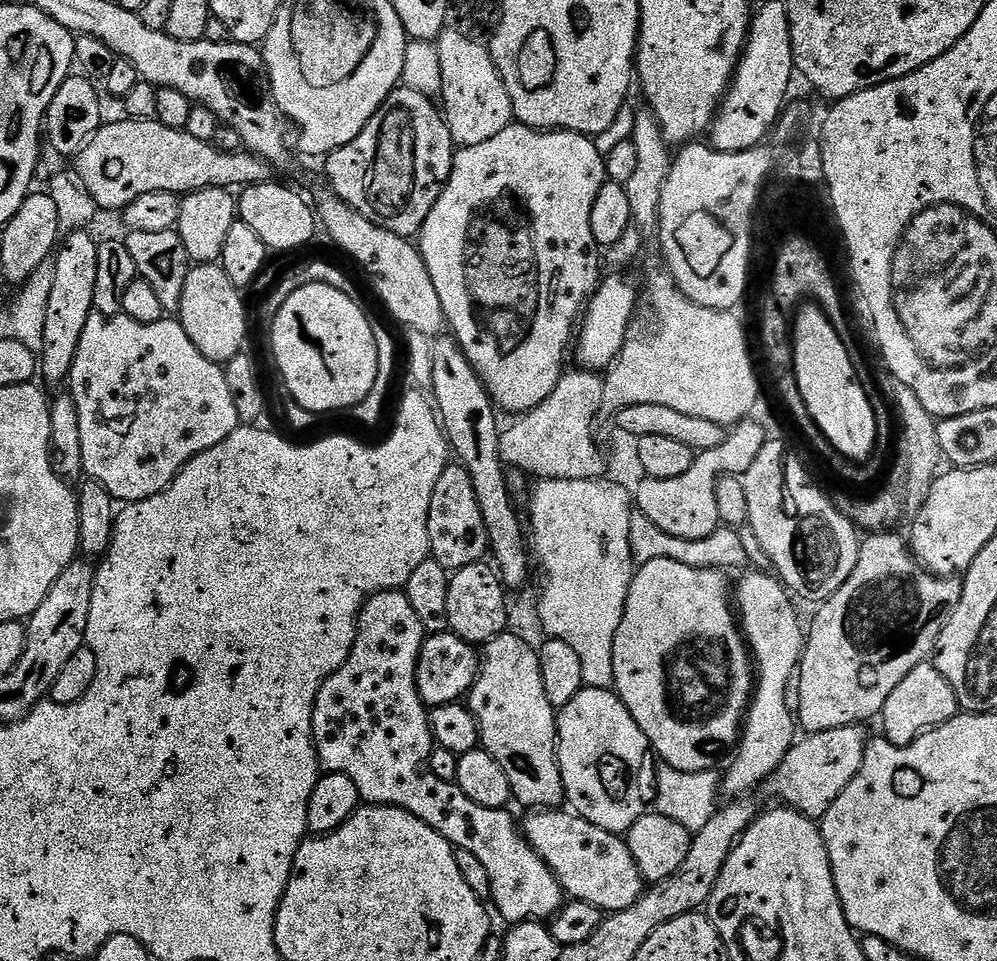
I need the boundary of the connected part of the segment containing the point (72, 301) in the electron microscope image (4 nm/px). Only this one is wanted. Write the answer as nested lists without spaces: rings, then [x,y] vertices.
[[[85,230],[72,233],[63,239],[54,253],[54,286],[50,286],[50,294],[46,297],[48,304],[44,308],[44,353],[38,356],[38,372],[43,383],[61,384],[67,381],[70,370],[74,366],[74,358],[78,354],[78,342],[82,342],[82,330],[86,330],[86,322],[94,311],[94,285],[98,283],[98,250],[100,244],[91,236],[92,232]]]

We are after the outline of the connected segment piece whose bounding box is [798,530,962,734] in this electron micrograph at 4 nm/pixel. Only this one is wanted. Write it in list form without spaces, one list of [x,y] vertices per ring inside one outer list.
[[[884,530],[879,534],[872,534],[869,540],[865,539],[860,546],[860,557],[854,566],[854,574],[850,574],[850,578],[839,588],[829,600],[823,601],[819,605],[820,608],[816,612],[816,617],[812,620],[812,628],[807,629],[806,643],[804,645],[804,657],[800,659],[800,667],[798,669],[798,684],[800,680],[800,712],[798,708],[798,724],[801,729],[805,728],[805,733],[817,734],[828,730],[838,730],[845,728],[851,724],[863,725],[864,720],[868,720],[871,716],[879,717],[884,711],[886,700],[890,698],[890,694],[894,694],[894,690],[898,686],[898,682],[902,682],[902,678],[906,678],[906,674],[910,674],[910,670],[914,670],[919,664],[925,663],[935,653],[936,643],[940,641],[940,631],[943,630],[948,622],[948,617],[958,606],[960,601],[961,581],[956,578],[941,578],[933,576],[931,572],[925,572],[919,564],[916,563],[915,556],[907,539],[904,540],[900,536],[892,536],[891,531]]]

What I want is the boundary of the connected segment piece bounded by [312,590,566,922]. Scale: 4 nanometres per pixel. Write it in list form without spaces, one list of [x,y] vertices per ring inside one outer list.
[[[403,591],[382,592],[379,596],[372,597],[364,605],[364,609],[360,612],[360,623],[356,626],[356,641],[352,647],[350,658],[330,679],[324,681],[319,694],[316,695],[316,705],[312,715],[312,740],[316,744],[316,758],[319,760],[320,767],[325,773],[337,772],[338,774],[346,774],[346,778],[350,778],[350,782],[354,782],[354,786],[358,786],[361,801],[367,802],[372,806],[387,806],[406,810],[410,814],[414,814],[414,818],[426,822],[426,826],[430,826],[438,834],[442,834],[442,838],[446,838],[453,848],[469,851],[475,858],[478,858],[478,861],[482,862],[482,866],[486,868],[486,874],[489,876],[490,900],[496,903],[496,908],[500,911],[502,919],[512,920],[508,922],[547,921],[560,911],[565,903],[566,893],[561,888],[558,878],[552,873],[547,862],[528,844],[521,825],[518,823],[518,820],[516,824],[515,818],[510,814],[511,811],[503,808],[478,806],[478,802],[470,802],[470,798],[466,798],[466,794],[462,794],[462,790],[457,784],[450,781],[440,781],[429,771],[429,760],[434,749],[430,712],[429,709],[424,707],[422,698],[418,694],[418,686],[416,685],[416,667],[418,666],[418,658],[420,657],[420,651],[425,639],[426,633],[422,622],[418,622],[418,614],[414,614],[414,606],[410,606],[408,597]]]

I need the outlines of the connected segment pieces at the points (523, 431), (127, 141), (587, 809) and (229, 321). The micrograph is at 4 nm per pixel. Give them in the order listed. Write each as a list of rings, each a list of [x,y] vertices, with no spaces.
[[[575,370],[562,376],[558,387],[542,403],[531,411],[519,415],[509,427],[501,431],[499,438],[500,460],[510,468],[527,475],[534,474],[537,479],[545,480],[595,480],[601,479],[607,471],[608,462],[600,451],[594,432],[596,420],[604,410],[603,377],[595,372]]]
[[[120,118],[117,124],[105,123],[96,135],[88,141],[86,147],[81,151],[74,160],[76,163],[76,172],[78,175],[79,183],[83,189],[87,192],[90,199],[93,201],[97,209],[103,210],[103,208],[117,208],[117,210],[123,210],[132,204],[138,198],[142,198],[142,194],[150,194],[151,192],[174,192],[177,194],[191,194],[194,192],[200,192],[203,188],[227,188],[229,190],[235,189],[235,184],[239,186],[251,186],[253,184],[259,184],[269,179],[268,171],[270,171],[269,165],[265,161],[255,157],[251,152],[247,150],[241,150],[236,153],[222,153],[220,152],[214,143],[207,144],[206,142],[198,142],[198,138],[194,138],[194,134],[190,134],[187,130],[181,130],[178,128],[171,128],[170,126],[162,126],[160,121],[154,120],[130,120],[127,118]]]
[[[585,686],[565,708],[559,709],[556,718],[556,761],[560,763],[564,795],[567,803],[572,803],[571,811],[586,822],[604,831],[626,834],[634,822],[645,815],[644,796],[640,793],[640,771],[647,756],[650,756],[650,745],[646,734],[642,734],[638,722],[634,722],[630,710],[615,691]]]
[[[219,263],[189,267],[178,319],[190,342],[194,342],[194,346],[198,346],[206,358],[227,362],[241,355],[243,348],[240,347],[248,336],[248,312],[240,296],[243,296],[241,289],[236,288],[230,278],[226,278]]]

